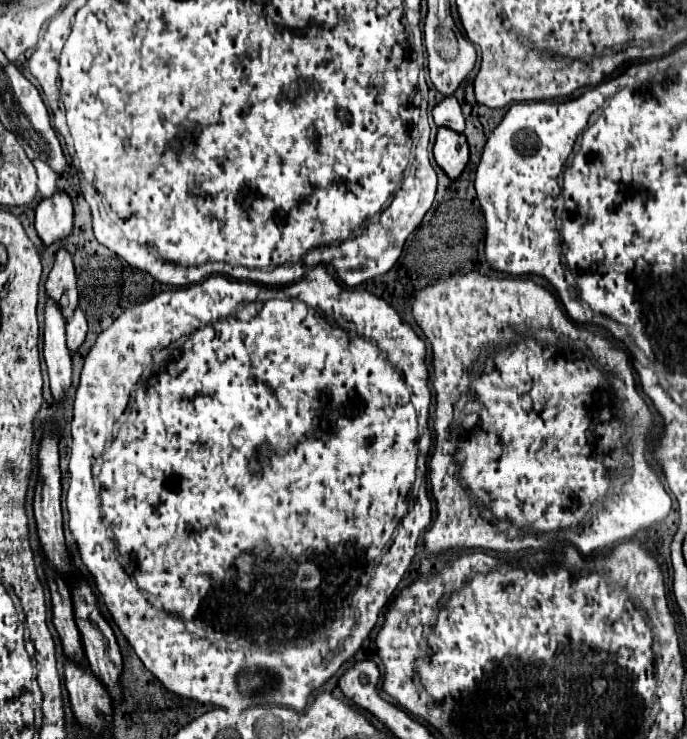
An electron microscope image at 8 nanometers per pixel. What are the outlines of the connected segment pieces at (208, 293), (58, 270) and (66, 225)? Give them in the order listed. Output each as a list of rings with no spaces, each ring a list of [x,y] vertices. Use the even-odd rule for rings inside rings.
[[[319,265],[319,267],[313,267],[313,269],[311,269],[311,271],[309,271],[309,273],[307,273],[307,275],[305,275],[305,277],[303,277],[303,279],[301,279],[301,281],[299,281],[299,283],[293,283],[293,285],[287,285],[287,287],[283,287],[283,289],[267,289],[267,287],[261,287],[261,285],[253,285],[253,283],[245,283],[245,281],[229,281],[229,279],[227,279],[227,277],[219,277],[219,275],[217,275],[217,277],[209,277],[209,279],[205,279],[205,281],[203,281],[203,283],[199,283],[199,285],[191,285],[191,287],[183,287],[183,289],[173,289],[173,291],[165,291],[165,293],[159,293],[159,295],[157,295],[157,297],[153,297],[153,299],[149,299],[149,301],[147,301],[147,303],[141,303],[141,305],[135,305],[135,307],[129,307],[129,309],[127,309],[127,311],[125,311],[125,313],[123,313],[123,315],[121,315],[121,317],[117,317],[117,319],[115,319],[115,323],[113,323],[113,325],[111,325],[111,327],[109,327],[109,329],[105,329],[105,331],[103,331],[103,333],[101,333],[101,335],[99,335],[99,337],[97,337],[97,341],[95,341],[95,345],[93,345],[93,349],[91,349],[91,351],[89,351],[89,355],[87,355],[87,357],[85,357],[85,365],[83,365],[83,369],[82,369],[82,371],[81,371],[81,377],[80,377],[80,382],[79,382],[79,389],[77,389],[77,395],[75,395],[75,409],[73,409],[73,421],[71,421],[71,433],[73,433],[73,445],[71,445],[71,459],[69,459],[69,475],[71,475],[71,485],[69,485],[69,491],[67,491],[67,499],[65,499],[65,501],[67,501],[67,511],[69,511],[69,529],[71,529],[71,535],[73,535],[73,539],[75,539],[75,543],[77,543],[77,549],[79,549],[79,555],[81,555],[81,561],[83,561],[83,565],[85,565],[85,567],[87,567],[87,571],[89,571],[89,573],[91,573],[91,575],[93,575],[93,579],[95,579],[95,587],[97,587],[97,593],[99,593],[99,595],[101,595],[101,599],[103,599],[103,603],[105,603],[105,607],[107,607],[107,611],[109,611],[109,615],[111,615],[111,619],[113,619],[113,621],[115,621],[115,625],[117,625],[117,627],[119,627],[119,629],[121,629],[121,633],[123,633],[123,635],[125,635],[125,639],[127,639],[127,641],[129,641],[129,645],[131,645],[131,647],[133,647],[133,651],[135,651],[135,653],[137,653],[137,657],[139,657],[139,659],[141,659],[141,661],[143,661],[143,665],[145,665],[145,669],[147,669],[147,671],[151,671],[151,673],[153,673],[153,677],[155,677],[155,679],[157,679],[157,681],[161,681],[161,685],[163,685],[163,687],[165,687],[165,689],[169,689],[169,691],[171,691],[171,693],[175,693],[175,695],[181,695],[181,697],[187,697],[187,699],[195,699],[195,701],[199,701],[199,703],[203,703],[203,705],[209,705],[209,703],[211,703],[211,705],[215,705],[215,707],[221,707],[221,709],[237,709],[237,711],[243,711],[243,709],[249,709],[249,707],[251,707],[251,705],[257,705],[257,703],[261,703],[261,705],[263,705],[263,703],[277,703],[277,705],[283,705],[283,707],[291,707],[291,709],[295,709],[295,711],[297,711],[297,713],[303,713],[303,711],[305,711],[305,705],[307,705],[307,699],[309,699],[309,695],[311,695],[311,693],[313,693],[313,691],[315,691],[315,689],[319,689],[319,687],[321,687],[321,685],[325,685],[325,683],[327,683],[327,681],[329,681],[329,679],[331,679],[331,677],[333,677],[333,675],[335,675],[335,673],[337,673],[337,671],[339,671],[339,669],[341,669],[341,665],[343,665],[343,663],[347,663],[347,661],[349,661],[349,659],[351,659],[351,657],[353,657],[353,655],[355,655],[355,653],[357,653],[357,651],[359,651],[359,649],[361,649],[361,645],[363,645],[363,641],[365,641],[365,639],[367,639],[367,635],[369,635],[369,633],[371,633],[371,629],[373,629],[373,627],[375,627],[375,623],[377,623],[377,619],[379,619],[379,613],[381,613],[381,609],[383,609],[383,607],[385,607],[385,605],[387,605],[387,603],[389,603],[389,599],[391,599],[391,595],[393,595],[393,593],[395,593],[395,589],[397,589],[397,585],[399,585],[399,581],[401,581],[401,577],[403,577],[403,575],[405,575],[405,571],[407,571],[407,567],[409,567],[409,563],[411,563],[411,559],[413,559],[413,557],[415,557],[415,549],[417,549],[417,541],[419,541],[419,535],[421,535],[421,533],[423,533],[423,531],[425,531],[425,529],[427,529],[427,525],[429,525],[429,523],[431,523],[431,520],[432,520],[432,511],[433,511],[433,507],[432,507],[432,500],[431,500],[431,499],[430,499],[430,497],[429,497],[429,494],[428,494],[428,490],[427,490],[427,485],[426,485],[426,484],[427,484],[427,475],[426,475],[426,473],[427,473],[427,467],[426,467],[426,464],[425,464],[425,462],[424,462],[424,461],[426,461],[426,459],[425,459],[425,458],[427,458],[427,457],[428,457],[428,456],[429,456],[429,453],[430,453],[430,450],[431,450],[431,448],[432,448],[432,445],[433,445],[433,439],[432,439],[432,431],[431,431],[431,429],[430,429],[430,427],[429,427],[429,410],[430,410],[430,404],[431,404],[431,391],[429,391],[429,369],[427,369],[427,349],[425,349],[425,343],[423,343],[423,341],[421,341],[421,339],[419,339],[419,337],[417,337],[417,335],[415,335],[415,331],[413,331],[413,329],[411,329],[411,325],[407,325],[407,323],[403,323],[403,319],[401,319],[401,315],[399,315],[399,313],[397,313],[397,311],[395,311],[395,309],[393,309],[393,307],[391,307],[391,305],[389,305],[389,303],[387,303],[387,301],[385,301],[385,299],[381,299],[381,297],[377,297],[377,295],[373,295],[373,293],[367,293],[367,291],[355,291],[355,289],[347,289],[347,287],[345,287],[345,285],[341,285],[341,283],[339,283],[339,281],[337,281],[337,279],[335,279],[335,277],[333,277],[333,275],[331,275],[331,273],[329,273],[329,271],[327,271],[327,269],[325,269],[325,267],[323,267],[323,265]],[[277,291],[279,291],[279,293],[281,293],[281,291],[283,291],[283,295],[285,295],[285,297],[283,297],[283,299],[277,299]],[[115,423],[119,423],[119,429],[117,429],[117,437],[115,437],[115,433],[113,433],[113,427],[115,427]],[[419,454],[420,454],[420,457],[421,457],[421,458],[424,458],[424,461],[423,461],[423,463],[422,463],[422,460],[423,460],[423,459],[421,459],[421,461],[420,461],[420,462],[419,462],[419,465],[420,465],[420,466],[418,466],[418,467],[417,467],[417,478],[422,478],[422,483],[421,483],[421,485],[420,485],[420,487],[419,487],[419,489],[415,489],[415,493],[413,493],[413,485],[415,485],[415,461],[417,461],[417,457],[419,457]],[[97,461],[101,461],[101,471],[99,471],[99,475],[95,475],[95,473],[93,473],[93,465],[95,465],[95,463],[97,463]],[[363,557],[367,557],[367,561],[375,561],[375,565],[371,565],[371,585],[363,585]]]
[[[61,249],[57,253],[53,271],[49,273],[45,287],[47,287],[47,295],[57,305],[61,305],[65,321],[69,321],[69,317],[73,317],[73,313],[75,313],[79,293],[77,293],[77,275],[73,269],[73,261],[65,249]]]
[[[55,193],[43,199],[35,209],[35,229],[41,241],[49,247],[63,241],[73,231],[73,205],[67,193]]]

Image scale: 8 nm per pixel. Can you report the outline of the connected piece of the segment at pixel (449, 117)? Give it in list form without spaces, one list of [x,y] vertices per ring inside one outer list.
[[[445,97],[435,109],[433,109],[433,119],[437,127],[447,127],[453,129],[455,133],[465,131],[465,117],[461,113],[461,107],[455,97]]]

